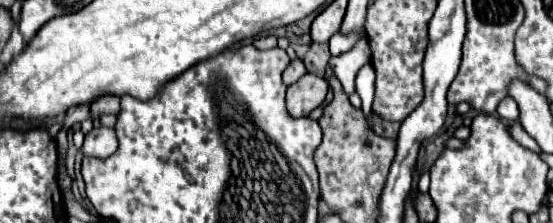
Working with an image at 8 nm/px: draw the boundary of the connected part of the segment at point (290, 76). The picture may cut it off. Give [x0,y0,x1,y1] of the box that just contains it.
[284,58,306,86]

